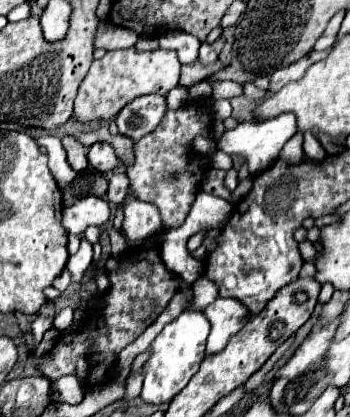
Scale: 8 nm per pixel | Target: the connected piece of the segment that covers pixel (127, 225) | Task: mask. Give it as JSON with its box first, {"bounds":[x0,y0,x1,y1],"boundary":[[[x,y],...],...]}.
{"bounds":[121,199,163,241],"boundary":[[[127,199],[123,203],[123,213],[125,213],[125,221],[121,231],[129,241],[153,239],[163,231],[159,209],[147,201]]]}

